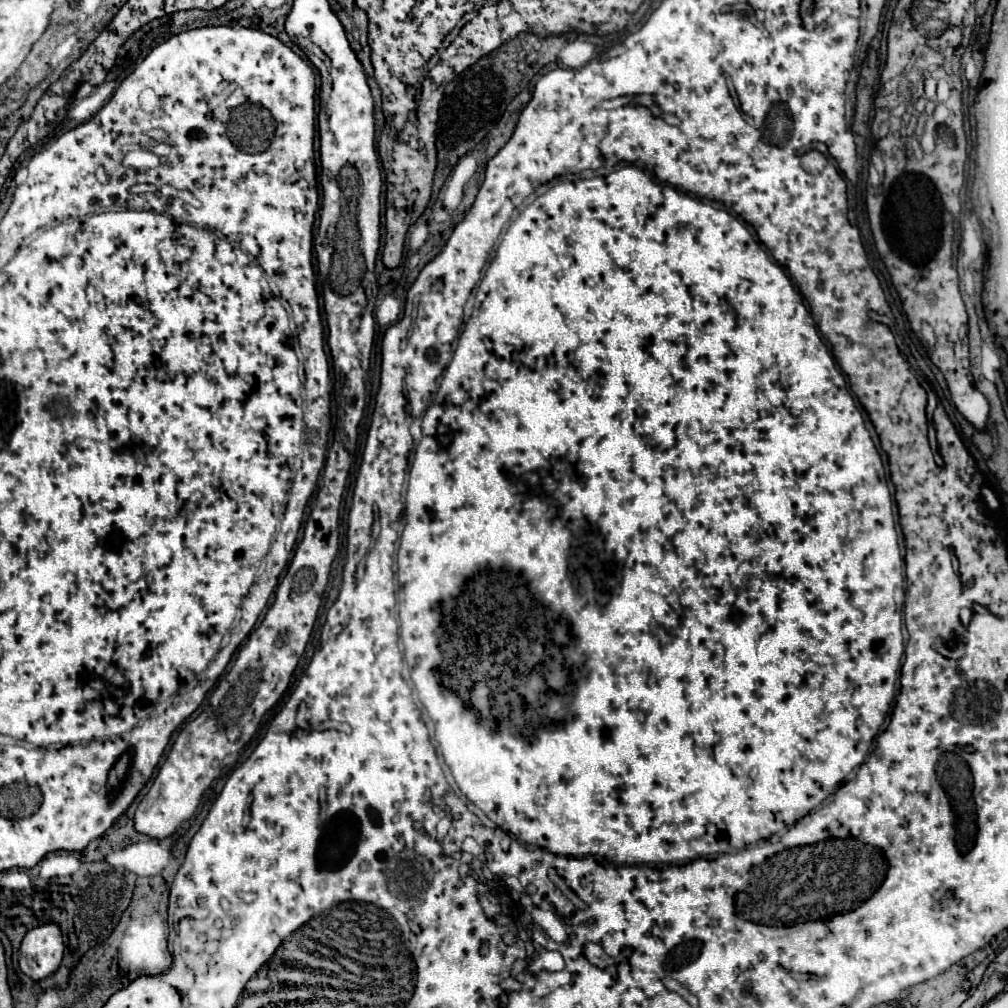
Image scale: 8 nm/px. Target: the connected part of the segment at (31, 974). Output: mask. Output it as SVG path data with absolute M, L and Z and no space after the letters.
M46 924L30 930L20 946L20 970L34 982L58 972L64 956L64 942L58 926Z

